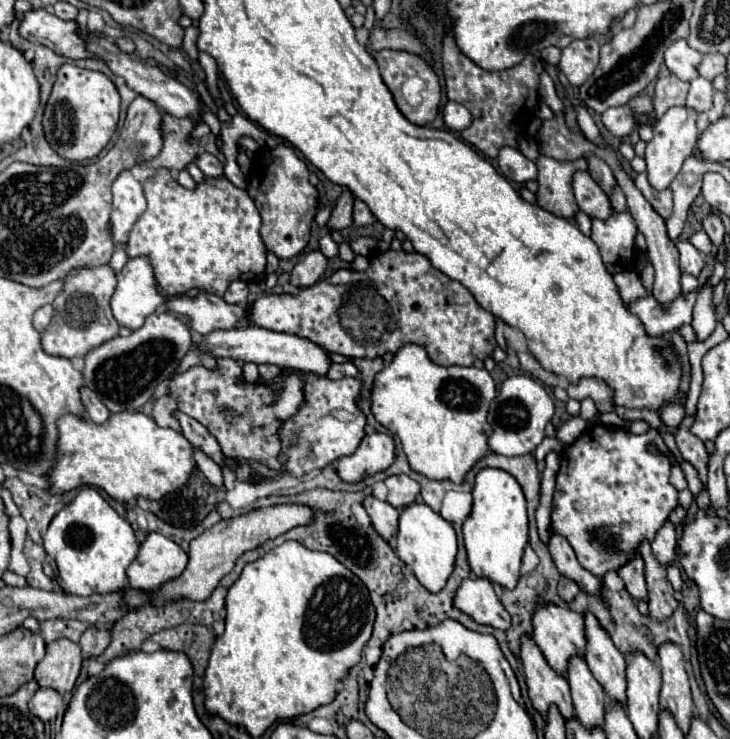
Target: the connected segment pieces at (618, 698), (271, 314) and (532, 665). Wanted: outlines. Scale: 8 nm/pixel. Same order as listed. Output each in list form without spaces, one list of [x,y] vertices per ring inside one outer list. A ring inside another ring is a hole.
[[[590,612],[584,614],[586,652],[584,660],[594,678],[604,686],[610,702],[626,704],[626,658],[614,646],[610,634],[600,626],[598,618]]]
[[[388,250],[374,256],[366,272],[338,270],[314,286],[302,288],[298,294],[264,294],[246,308],[246,318],[250,324],[266,330],[308,338],[324,350],[338,352],[346,358],[376,358],[386,352],[394,354],[400,346],[414,342],[422,344],[428,350],[428,356],[440,366],[472,366],[476,358],[484,360],[492,356],[496,346],[494,316],[474,300],[470,290],[436,270],[426,256],[418,252],[408,254],[404,250]]]
[[[528,634],[520,638],[520,660],[522,660],[522,670],[526,676],[526,686],[532,706],[542,716],[546,716],[548,706],[556,704],[564,718],[572,718],[574,706],[572,706],[570,686],[566,676],[550,668],[544,654],[536,646],[534,638]]]

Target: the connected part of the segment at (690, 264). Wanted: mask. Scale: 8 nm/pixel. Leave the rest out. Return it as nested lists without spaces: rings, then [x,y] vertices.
[[[688,240],[676,242],[676,248],[678,248],[678,254],[680,254],[680,270],[682,270],[684,274],[698,276],[700,270],[704,268],[704,258],[702,258],[702,254],[700,254]]]

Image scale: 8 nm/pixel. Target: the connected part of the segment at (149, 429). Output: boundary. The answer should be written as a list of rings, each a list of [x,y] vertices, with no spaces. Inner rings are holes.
[[[130,409],[122,414],[110,414],[104,424],[94,424],[84,416],[66,414],[58,418],[58,462],[54,462],[54,470],[48,474],[48,482],[50,494],[64,494],[78,486],[98,486],[118,502],[130,502],[136,496],[160,500],[168,492],[184,486],[194,468],[196,464],[192,458],[190,442],[176,430],[160,428],[154,418],[142,412]]]

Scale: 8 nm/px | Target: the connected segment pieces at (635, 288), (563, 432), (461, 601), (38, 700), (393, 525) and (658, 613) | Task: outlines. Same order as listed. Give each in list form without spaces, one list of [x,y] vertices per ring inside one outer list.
[[[622,272],[622,274],[616,274],[614,276],[614,284],[620,292],[620,298],[630,304],[634,302],[636,298],[642,298],[642,296],[648,296],[646,288],[638,282],[638,274],[636,272]]]
[[[580,416],[566,421],[557,430],[556,437],[564,444],[571,445],[588,429],[587,421]]]
[[[468,576],[456,590],[454,608],[468,614],[478,624],[488,624],[500,630],[510,628],[510,614],[498,600],[492,582],[486,578]]]
[[[40,688],[30,700],[30,712],[44,722],[54,722],[60,704],[62,704],[62,696],[56,690]]]
[[[366,496],[362,506],[366,508],[366,512],[368,512],[376,532],[384,540],[390,540],[396,534],[396,530],[398,530],[398,516],[400,516],[400,512],[394,506],[390,506],[388,502],[382,502],[382,500],[374,498],[374,496]]]
[[[648,540],[640,542],[640,556],[644,558],[650,616],[656,620],[666,620],[668,616],[672,616],[672,612],[678,606],[678,602],[674,600],[672,584],[666,578],[666,568],[654,558]]]

